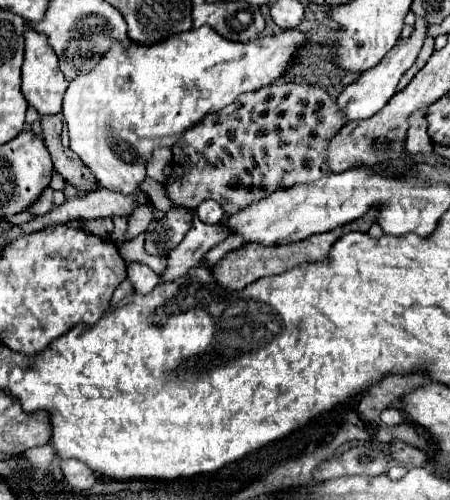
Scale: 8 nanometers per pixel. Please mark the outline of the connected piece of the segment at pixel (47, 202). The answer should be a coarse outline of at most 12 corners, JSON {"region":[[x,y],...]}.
{"region":[[48,189],[30,207],[36,215],[46,215],[66,201],[62,191]]}

